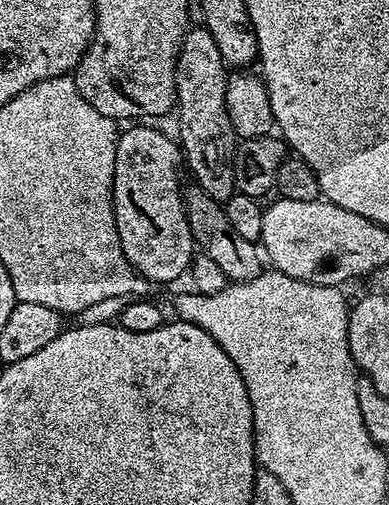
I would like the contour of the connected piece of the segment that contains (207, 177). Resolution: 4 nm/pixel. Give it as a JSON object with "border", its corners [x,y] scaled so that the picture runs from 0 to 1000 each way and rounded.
{"border":[[[504,50],[491,51],[476,69],[476,77],[468,81],[465,101],[458,103],[455,129],[452,129],[452,164],[450,164],[450,202],[452,202],[452,226],[458,224],[458,263],[452,261],[455,277],[463,281],[463,303],[473,313],[473,327],[488,333],[488,343],[496,364],[512,366],[517,374],[545,394],[578,402],[594,386],[607,378],[602,370],[602,341],[596,339],[596,313],[602,297],[607,293],[607,273],[602,269],[602,253],[596,244],[586,236],[586,212],[581,210],[581,164],[589,152],[586,133],[566,109],[566,97],[555,91],[555,81],[545,73],[542,65],[527,55],[527,51]]]}

